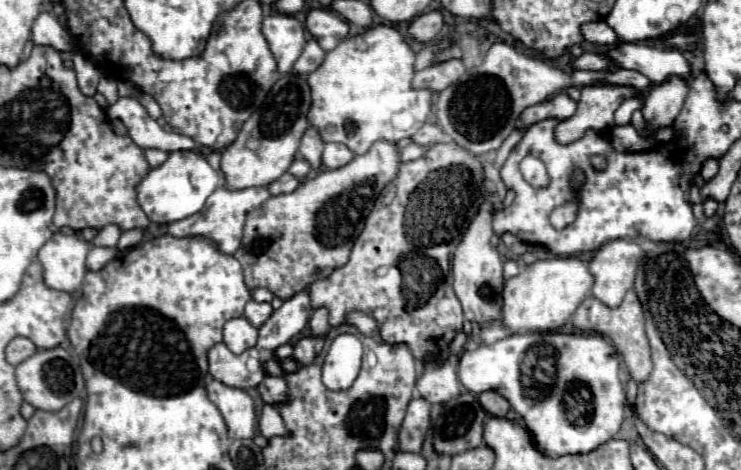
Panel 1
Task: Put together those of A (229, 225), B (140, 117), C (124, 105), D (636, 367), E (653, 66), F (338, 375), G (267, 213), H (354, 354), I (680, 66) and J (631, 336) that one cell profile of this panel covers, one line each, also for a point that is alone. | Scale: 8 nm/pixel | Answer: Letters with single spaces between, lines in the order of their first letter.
A
B C
D J
E I
F H
G

